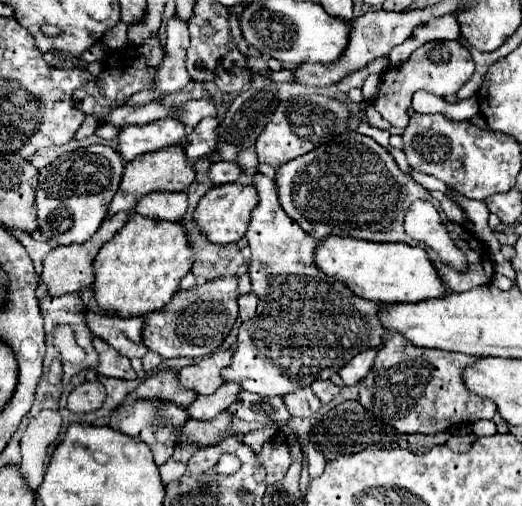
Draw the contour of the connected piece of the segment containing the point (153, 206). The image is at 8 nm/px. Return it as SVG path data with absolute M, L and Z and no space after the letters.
M152 192L140 200L140 204L134 208L136 214L156 218L156 220L168 220L168 222L180 222L184 212L188 208L186 192Z

